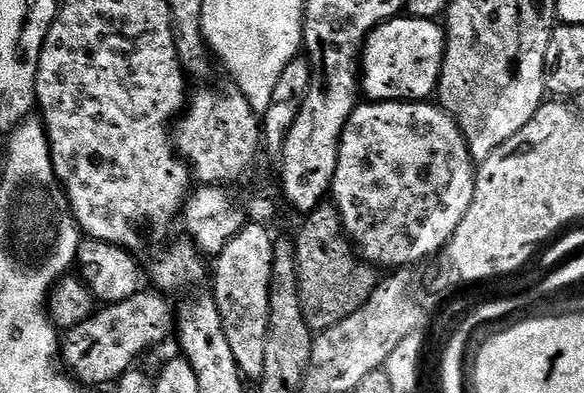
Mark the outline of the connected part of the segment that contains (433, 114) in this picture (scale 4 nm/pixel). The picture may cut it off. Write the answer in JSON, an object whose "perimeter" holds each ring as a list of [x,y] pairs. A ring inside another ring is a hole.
{"perimeter":[[[361,101],[341,134],[331,202],[341,216],[346,235],[366,264],[388,269],[412,268],[420,259],[436,256],[455,229],[459,229],[459,221],[463,221],[473,200],[476,180],[475,160],[456,121],[436,102]]]}

